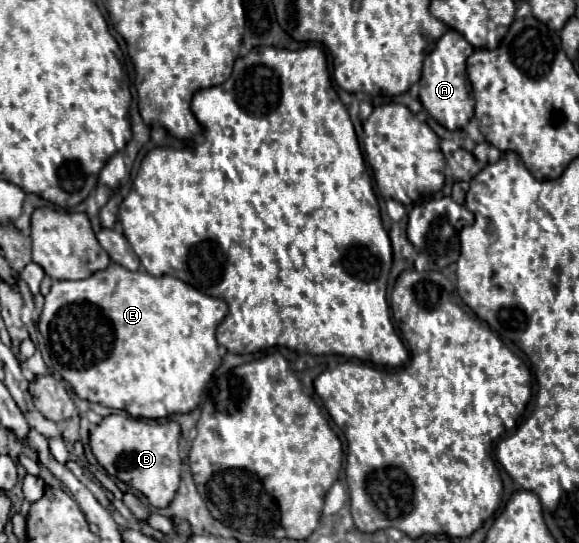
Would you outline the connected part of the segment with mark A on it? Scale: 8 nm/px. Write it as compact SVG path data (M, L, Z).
M448 29L432 49L432 53L424 59L422 67L422 79L420 79L420 101L424 109L446 129L456 131L462 129L470 117L474 115L474 97L468 89L468 77L466 77L466 59L474 47L458 35L458 31Z

